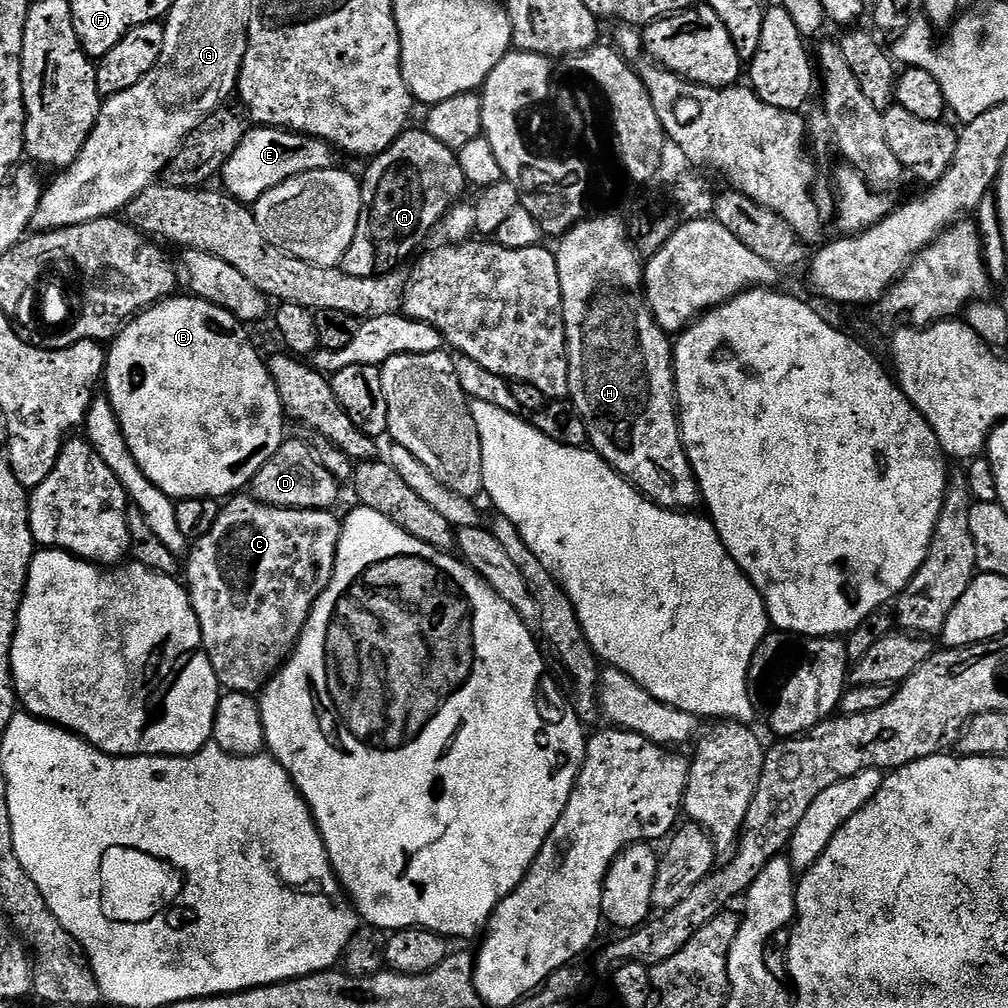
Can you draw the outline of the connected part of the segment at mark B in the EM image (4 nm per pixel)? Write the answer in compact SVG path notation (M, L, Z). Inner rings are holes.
M191 294L173 295L171 298L161 300L150 308L145 308L139 316L128 321L124 325L123 332L111 341L106 352L106 367L102 377L106 397L111 401L113 410L117 414L117 420L121 424L122 434L125 435L126 445L134 456L134 461L145 472L146 478L150 480L172 500L185 500L186 498L214 498L223 501L237 494L243 493L251 485L252 480L274 458L276 451L284 445L286 433L286 413L282 402L278 398L278 390L268 373L268 365L265 357L260 357L258 349L252 345L248 337L249 329L241 324L236 317L230 315L226 310L214 306L209 300L198 300Z

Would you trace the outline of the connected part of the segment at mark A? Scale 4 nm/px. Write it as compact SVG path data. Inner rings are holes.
M405 130L385 152L371 161L368 173L362 176L362 214L358 218L358 230L354 234L354 242L350 250L346 250L345 272L354 278L370 278L389 272L395 272L400 263L440 227L440 221L450 209L456 207L460 196L466 189L466 181L462 174L459 155L453 149L442 146L438 138L434 138L426 130Z

